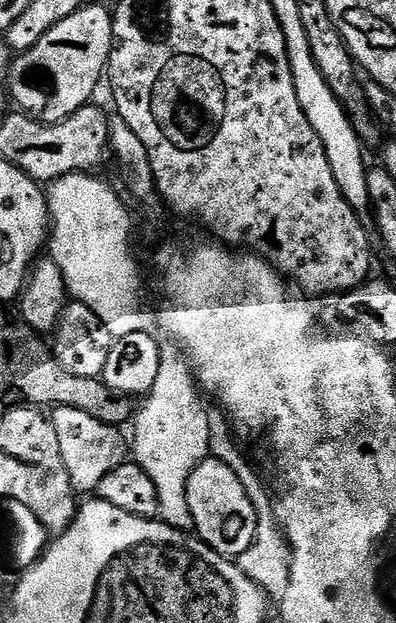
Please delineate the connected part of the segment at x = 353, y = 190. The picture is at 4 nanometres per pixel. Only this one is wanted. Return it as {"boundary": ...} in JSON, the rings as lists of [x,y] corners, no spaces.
{"boundary":[[[301,20],[292,21],[288,25],[288,31],[284,31],[284,43],[288,63],[292,67],[292,83],[296,87],[296,99],[300,99],[300,107],[312,123],[312,131],[320,135],[320,143],[324,143],[324,151],[328,155],[328,167],[332,167],[332,175],[336,175],[336,183],[348,199],[348,203],[356,211],[356,215],[362,224],[370,227],[374,225],[374,214],[370,208],[370,196],[368,195],[368,164],[362,158],[364,146],[358,138],[358,133],[352,127],[350,114],[345,105],[338,100],[338,96],[328,87],[324,75],[320,75],[320,67],[316,67],[316,59],[312,59],[312,47],[308,47],[308,35],[304,31]]]}

